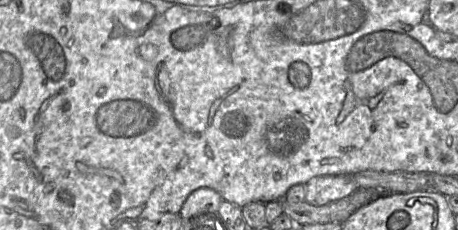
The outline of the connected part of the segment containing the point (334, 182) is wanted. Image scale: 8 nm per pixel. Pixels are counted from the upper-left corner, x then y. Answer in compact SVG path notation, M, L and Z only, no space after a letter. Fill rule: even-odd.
M328 175L314 177L306 183L305 201L322 206L352 194L358 185L353 175Z

